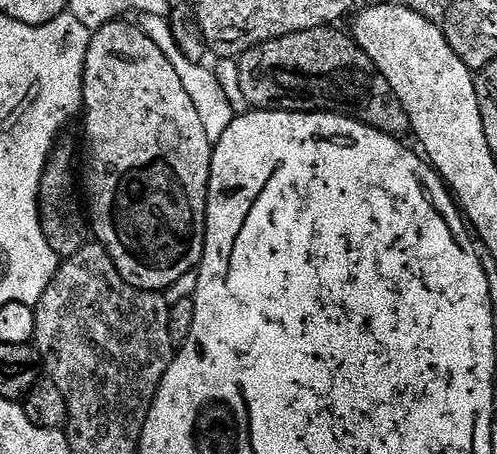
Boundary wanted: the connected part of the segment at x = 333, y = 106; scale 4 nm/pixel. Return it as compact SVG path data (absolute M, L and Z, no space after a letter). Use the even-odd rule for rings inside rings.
M326 26L299 30L249 48L236 61L237 84L248 107L262 112L340 112L388 136L410 135L407 110L348 31Z

